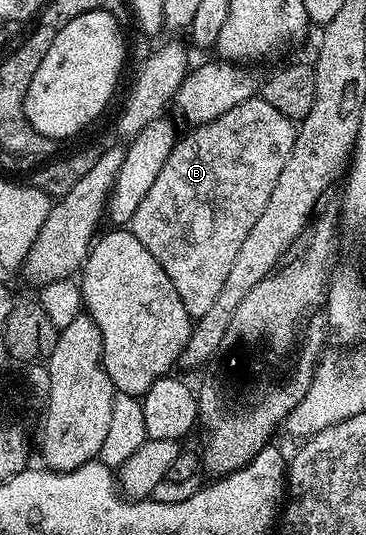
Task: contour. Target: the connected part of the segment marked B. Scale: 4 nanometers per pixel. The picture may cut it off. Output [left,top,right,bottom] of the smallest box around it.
[130,98,296,318]

